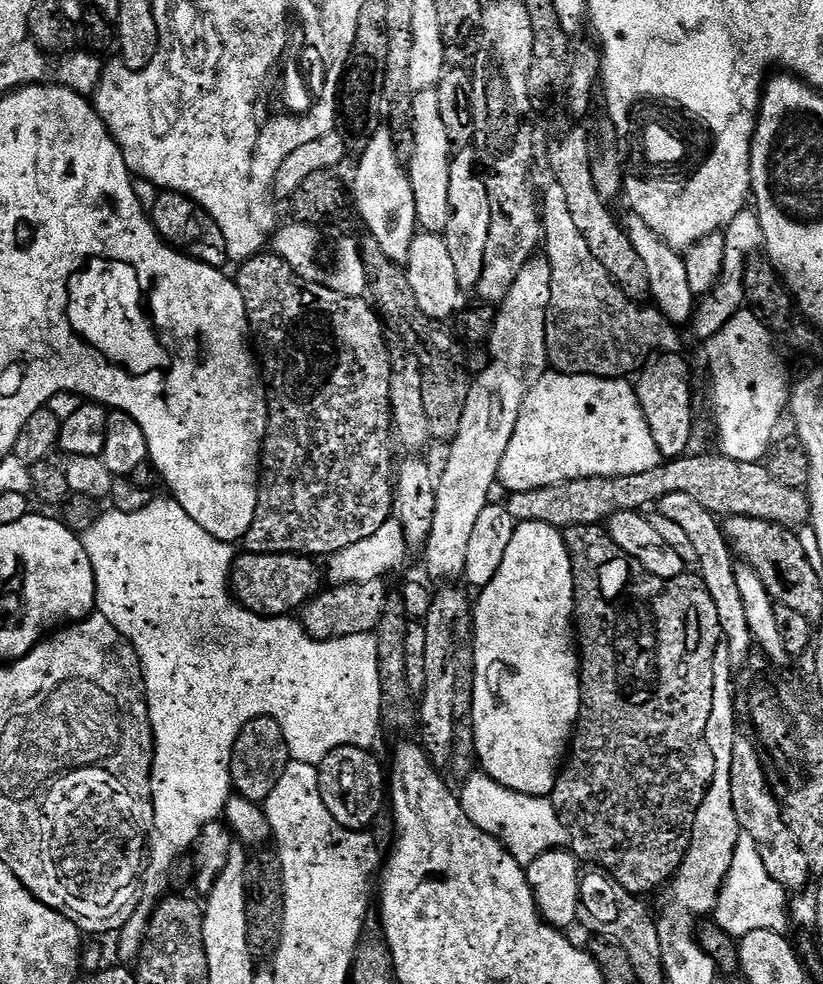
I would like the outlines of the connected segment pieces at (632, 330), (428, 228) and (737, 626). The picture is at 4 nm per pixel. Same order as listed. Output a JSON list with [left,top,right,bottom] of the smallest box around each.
[[542,183,680,378],[407,90,454,234],[658,494,754,663]]

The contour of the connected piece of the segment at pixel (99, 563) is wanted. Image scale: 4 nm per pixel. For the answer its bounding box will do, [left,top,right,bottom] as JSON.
[82,498,382,966]

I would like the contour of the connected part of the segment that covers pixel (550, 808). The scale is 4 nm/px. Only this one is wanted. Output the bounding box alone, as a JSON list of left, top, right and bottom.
[458,774,568,866]

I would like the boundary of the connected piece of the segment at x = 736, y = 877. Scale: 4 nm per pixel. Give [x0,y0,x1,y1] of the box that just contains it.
[715,835,789,938]

